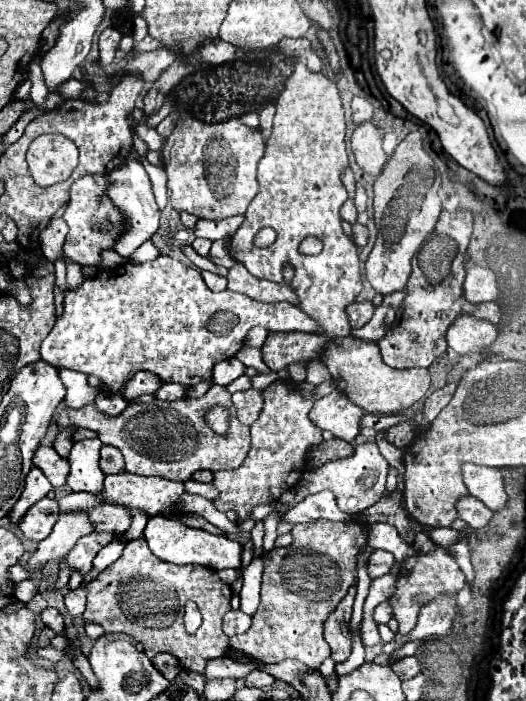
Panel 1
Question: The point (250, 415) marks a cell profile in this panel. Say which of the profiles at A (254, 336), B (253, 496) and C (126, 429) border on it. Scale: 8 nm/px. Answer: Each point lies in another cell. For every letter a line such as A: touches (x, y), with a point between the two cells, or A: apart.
A: apart
B: touches (260, 410)
C: touches (244, 423)

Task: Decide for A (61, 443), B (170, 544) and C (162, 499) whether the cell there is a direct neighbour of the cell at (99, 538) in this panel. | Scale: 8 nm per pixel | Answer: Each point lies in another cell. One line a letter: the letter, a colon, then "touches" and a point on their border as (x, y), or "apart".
A: apart
B: apart
C: apart

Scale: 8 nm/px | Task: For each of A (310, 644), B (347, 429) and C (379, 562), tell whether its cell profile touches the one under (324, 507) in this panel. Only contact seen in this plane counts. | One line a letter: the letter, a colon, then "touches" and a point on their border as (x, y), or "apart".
A: touches (323, 519)
B: apart
C: apart

